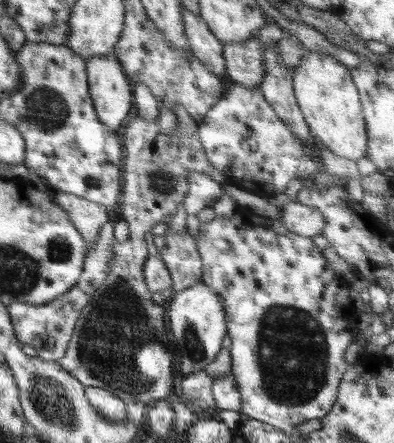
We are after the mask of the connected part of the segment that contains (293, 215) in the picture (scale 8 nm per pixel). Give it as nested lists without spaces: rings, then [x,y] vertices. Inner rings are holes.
[[[290,202],[281,207],[281,211],[279,220],[291,233],[313,237],[323,232],[325,217],[316,208],[298,202]]]

